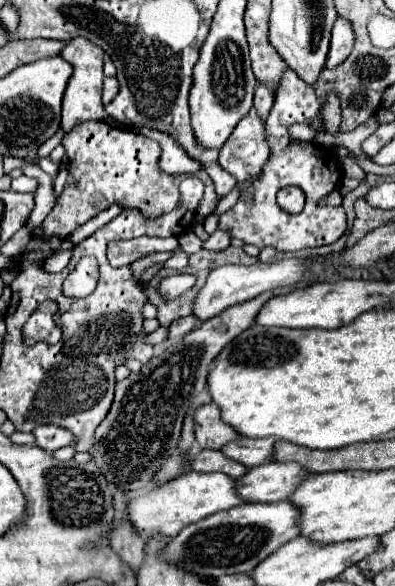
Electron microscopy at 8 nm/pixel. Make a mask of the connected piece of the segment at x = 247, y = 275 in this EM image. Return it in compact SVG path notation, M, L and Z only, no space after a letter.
M283 259L283 261L275 261L275 263L257 263L257 265L225 265L219 269L213 269L207 277L207 283L203 285L203 289L197 293L197 297L193 299L193 315L199 321L211 319L215 315L219 315L223 309L237 305L239 301L247 301L251 297L257 297L263 291L271 291L275 287L283 287L283 285L295 285L303 279L309 277L311 271L311 261L309 259Z

